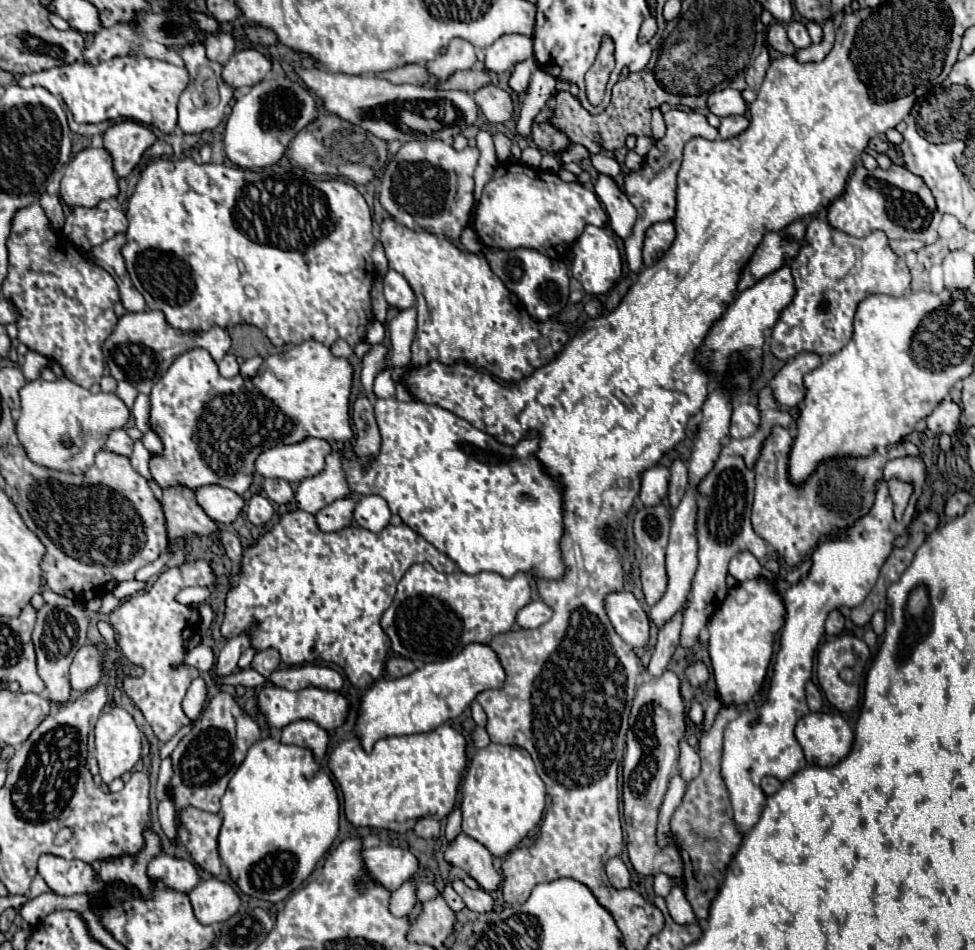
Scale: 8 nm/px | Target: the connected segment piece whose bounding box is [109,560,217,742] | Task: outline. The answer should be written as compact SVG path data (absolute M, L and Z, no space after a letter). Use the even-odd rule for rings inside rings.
M209 560L183 562L179 566L167 568L159 574L155 584L145 592L133 594L123 600L109 616L109 624L117 632L117 644L123 658L131 668L143 668L141 676L123 674L121 686L125 694L133 700L133 704L143 712L145 720L151 724L153 734L167 742L179 732L183 726L189 726L191 720L185 716L181 702L187 694L193 678L199 676L199 670L185 664L185 642L195 634L193 622L199 620L199 612L193 606L179 604L175 600L177 592L189 586L211 586L217 576L211 568Z

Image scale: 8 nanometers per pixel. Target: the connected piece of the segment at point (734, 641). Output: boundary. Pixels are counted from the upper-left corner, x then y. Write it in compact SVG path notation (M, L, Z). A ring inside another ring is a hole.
M753 578L747 584L737 584L729 590L723 606L709 620L709 656L713 664L713 674L721 700L725 704L747 704L757 694L771 656L773 656L773 638L785 622L785 606L775 590L773 582L767 578Z

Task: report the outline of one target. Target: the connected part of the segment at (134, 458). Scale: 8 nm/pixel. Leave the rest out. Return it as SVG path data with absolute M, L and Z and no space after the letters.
M136 440L134 442L133 454L131 454L130 462L133 464L133 468L148 481L152 480L149 460L151 460L151 452L145 448L142 440Z

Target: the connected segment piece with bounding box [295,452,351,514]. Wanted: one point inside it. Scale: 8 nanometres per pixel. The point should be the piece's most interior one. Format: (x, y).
(313, 493)

